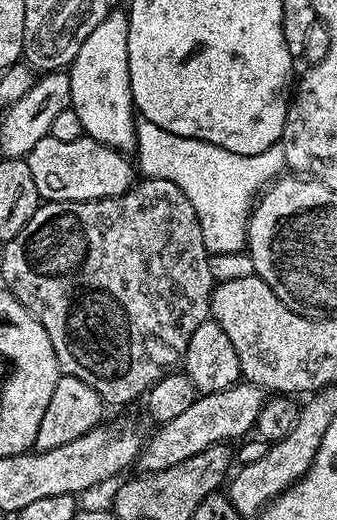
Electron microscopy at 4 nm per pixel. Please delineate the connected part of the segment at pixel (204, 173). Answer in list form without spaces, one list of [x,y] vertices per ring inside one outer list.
[[[146,120],[135,127],[134,149],[139,149],[137,170],[147,178],[160,178],[163,184],[177,187],[193,204],[199,217],[203,239],[208,251],[235,254],[247,244],[247,219],[253,208],[253,197],[272,180],[284,173],[286,162],[281,144],[256,154],[235,153],[210,142],[179,138]]]

